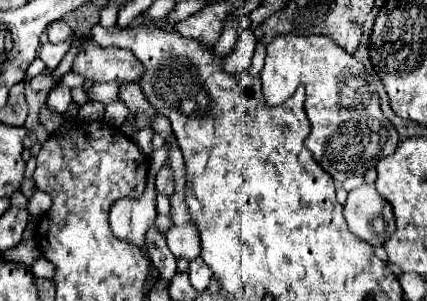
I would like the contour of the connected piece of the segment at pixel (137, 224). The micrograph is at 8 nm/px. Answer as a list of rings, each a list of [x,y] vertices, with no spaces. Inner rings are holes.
[[[147,183],[147,189],[141,199],[121,199],[111,207],[111,229],[117,237],[129,239],[145,251],[145,233],[157,217],[155,209],[155,189],[153,183]]]

